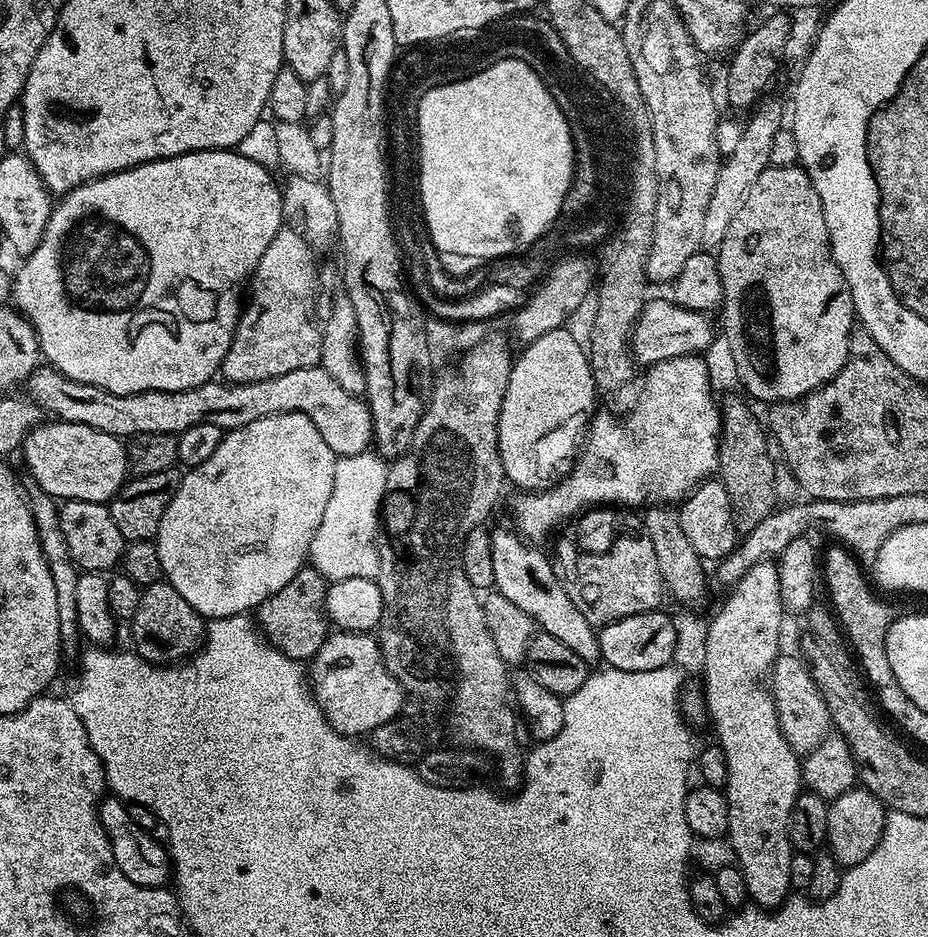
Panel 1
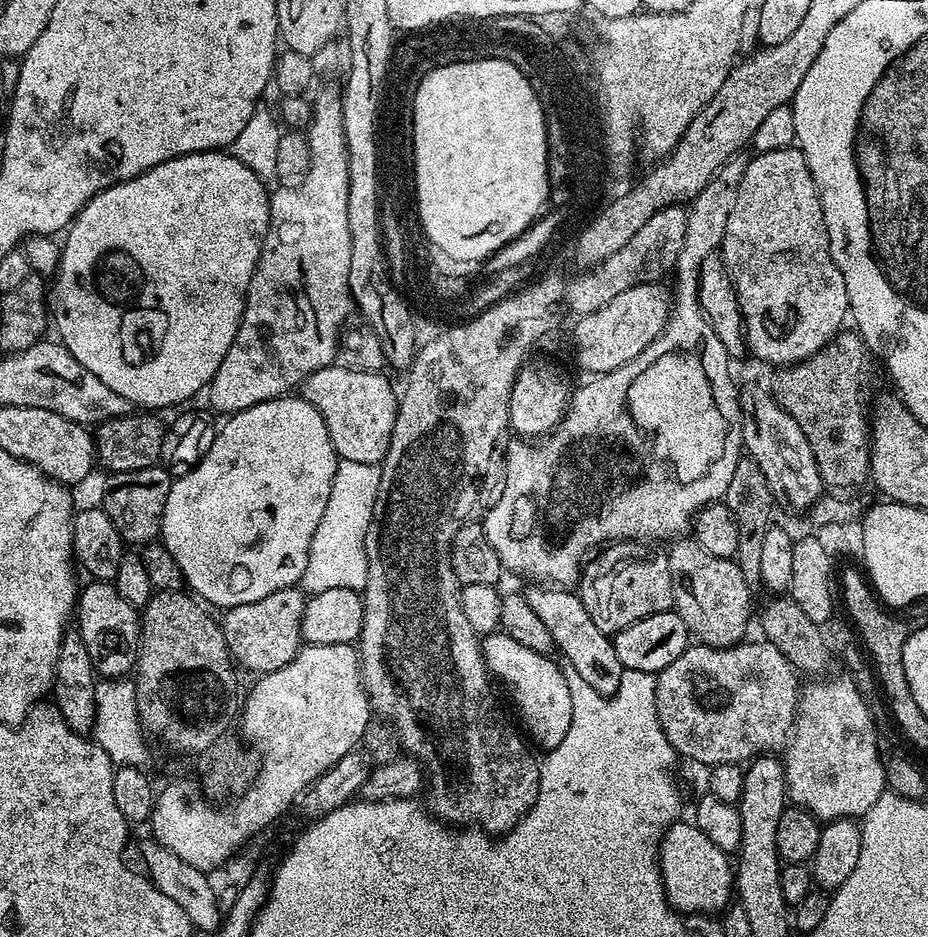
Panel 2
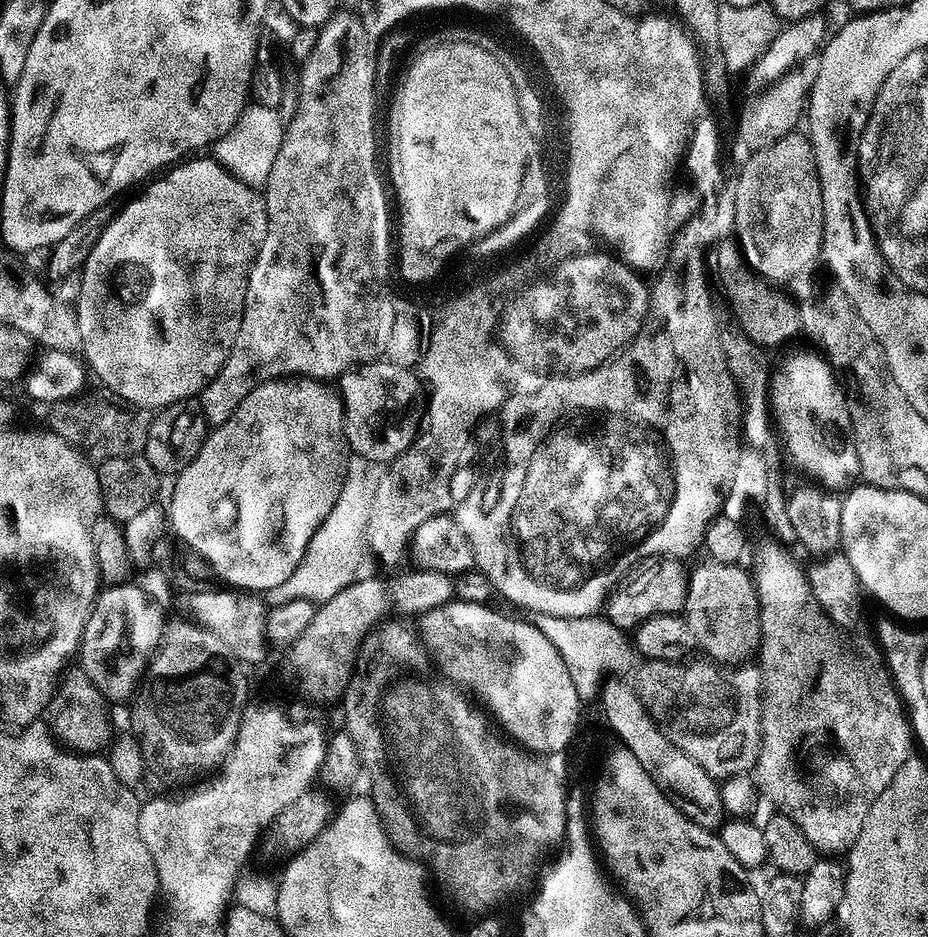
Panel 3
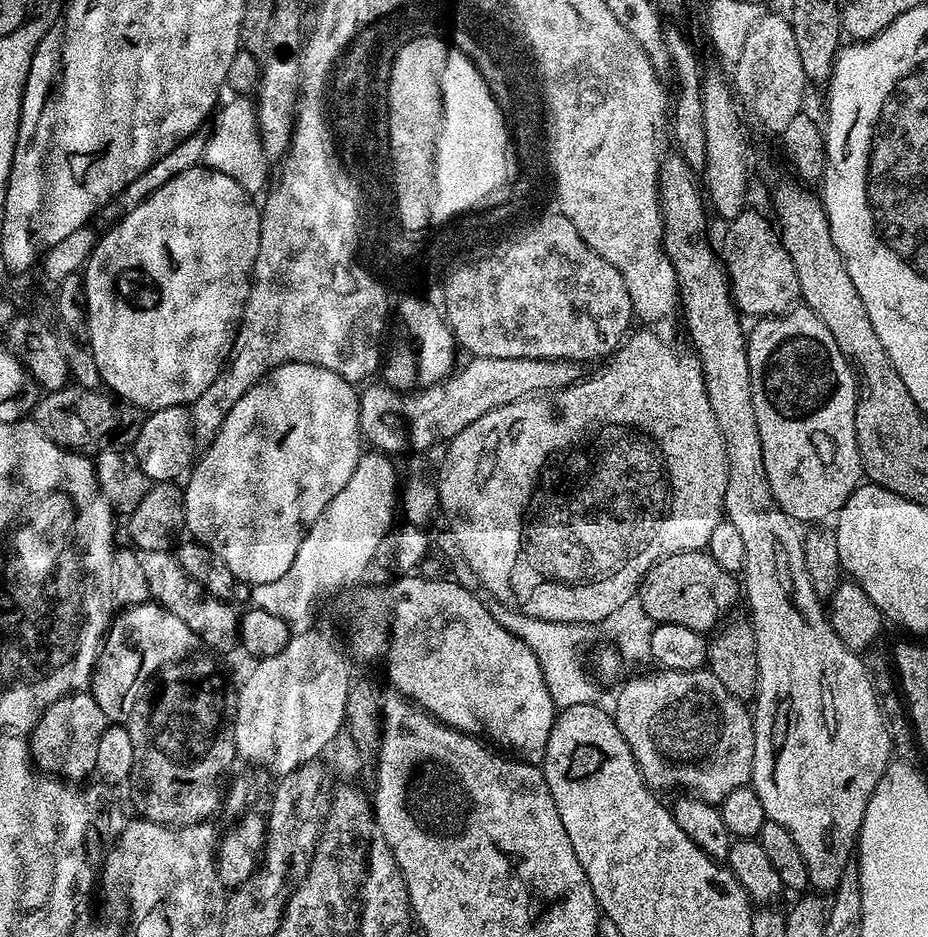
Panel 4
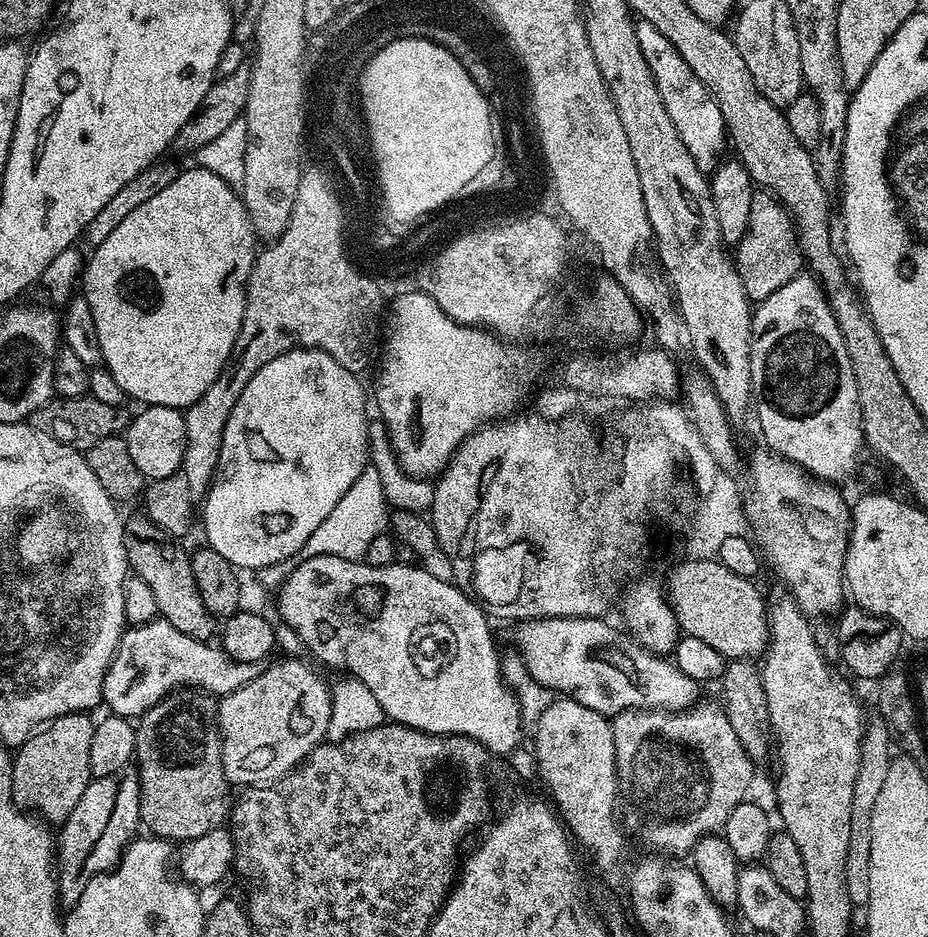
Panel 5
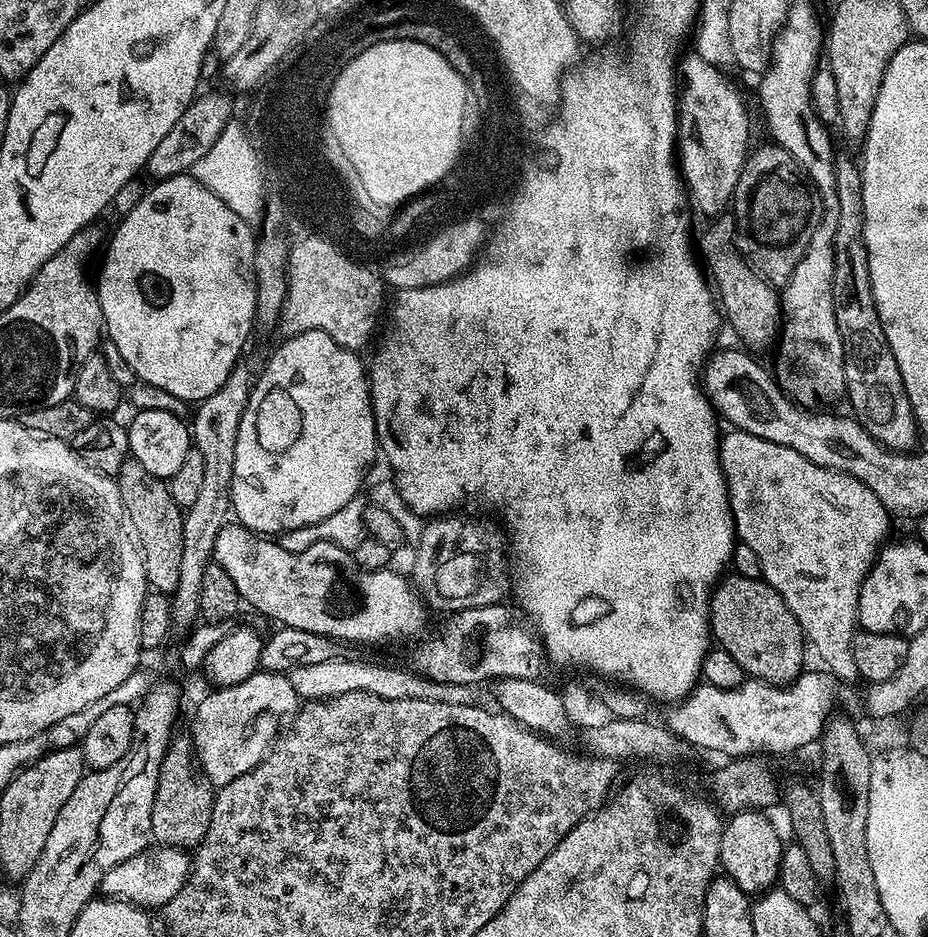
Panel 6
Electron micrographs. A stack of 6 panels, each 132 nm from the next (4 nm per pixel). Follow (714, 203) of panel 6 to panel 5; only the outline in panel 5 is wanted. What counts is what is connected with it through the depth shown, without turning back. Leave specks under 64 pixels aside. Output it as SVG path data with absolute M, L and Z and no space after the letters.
M642 19L635 21L638 46L642 50L642 58L646 58L646 66L650 66L650 74L654 74L654 82L658 86L658 94L662 94L662 106L666 106L666 114L670 114L670 122L674 122L674 130L678 130L678 138L682 138L682 146L690 150L690 158L698 162L698 170L706 174L716 171L716 167L725 159L724 147L729 147L728 127L722 118L722 110L718 110L718 102L698 82L694 70L682 62L682 54L670 46L670 42L650 22Z

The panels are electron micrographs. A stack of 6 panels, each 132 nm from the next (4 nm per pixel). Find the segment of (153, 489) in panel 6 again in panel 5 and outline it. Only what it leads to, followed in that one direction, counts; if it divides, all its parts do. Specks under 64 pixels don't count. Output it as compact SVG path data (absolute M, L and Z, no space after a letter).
M139 514L126 524L127 539L124 541L126 550L128 551L129 569L138 578L142 578L142 582L146 582L146 586L150 586L150 591L154 593L154 599L158 601L159 619L170 622L170 626L174 626L174 630L182 630L182 634L190 634L190 638L211 641L213 638L212 631L217 631L217 621L212 616L210 610L206 610L203 605L202 595L195 582L195 575L192 573L192 561L189 553L184 553L179 548L179 543L164 542L168 544L159 544L156 540L151 540L154 535L152 521L147 515Z

